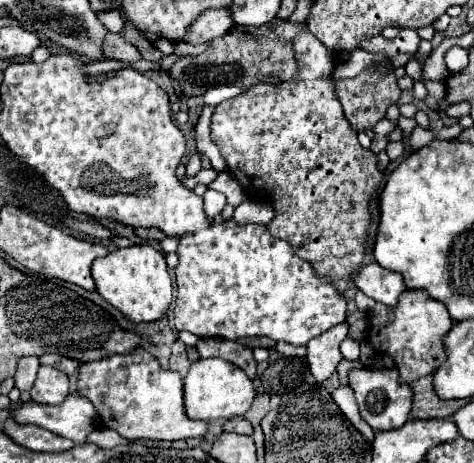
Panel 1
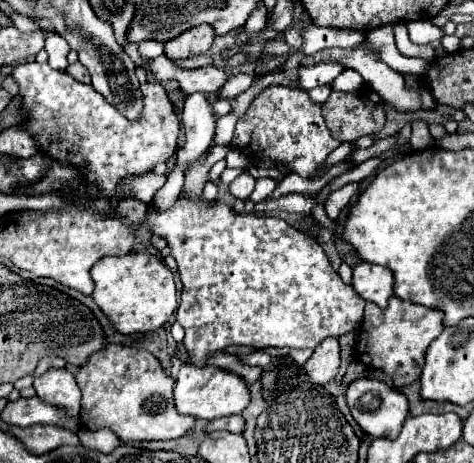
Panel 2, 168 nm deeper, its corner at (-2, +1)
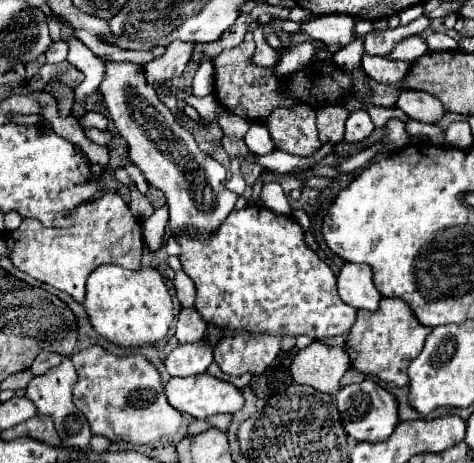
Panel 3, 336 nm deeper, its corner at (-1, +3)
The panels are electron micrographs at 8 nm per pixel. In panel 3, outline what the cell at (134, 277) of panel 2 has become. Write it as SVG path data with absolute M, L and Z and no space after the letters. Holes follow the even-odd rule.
M117 264L97 266L87 280L87 296L83 302L93 328L119 346L141 346L165 338L173 322L171 290L157 268L141 266L139 270L121 268Z

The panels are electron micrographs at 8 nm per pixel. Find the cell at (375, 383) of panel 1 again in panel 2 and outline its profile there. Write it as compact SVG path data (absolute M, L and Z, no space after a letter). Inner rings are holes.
M358 378L354 380L346 390L346 402L350 408L352 418L362 428L364 434L372 438L396 438L402 430L402 424L408 416L408 400L400 390L394 390L386 386L384 382L370 380L370 378Z

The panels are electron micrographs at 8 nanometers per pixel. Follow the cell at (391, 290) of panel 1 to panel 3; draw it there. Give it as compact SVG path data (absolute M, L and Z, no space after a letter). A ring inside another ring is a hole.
M345 264L339 272L339 296L353 308L377 310L381 292L373 282L373 272L367 264Z

